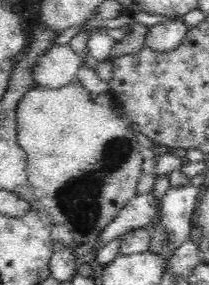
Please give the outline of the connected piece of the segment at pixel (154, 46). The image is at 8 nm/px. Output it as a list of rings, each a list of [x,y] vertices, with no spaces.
[[[181,17],[167,23],[158,23],[149,27],[144,46],[155,52],[173,52],[183,44],[188,29]]]

